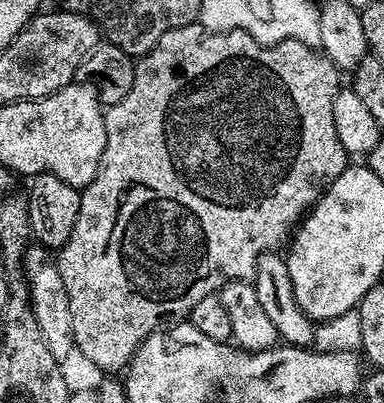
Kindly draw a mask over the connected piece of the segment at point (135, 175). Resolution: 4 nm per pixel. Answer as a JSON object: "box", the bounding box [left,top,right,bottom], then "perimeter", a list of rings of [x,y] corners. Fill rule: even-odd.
{"box":[57,22,349,373],"perimeter":[[[198,22],[178,27],[172,31],[166,31],[161,37],[161,41],[157,41],[157,45],[153,45],[153,49],[136,62],[133,89],[129,89],[129,93],[125,93],[125,97],[121,97],[121,101],[110,104],[106,108],[105,153],[101,153],[101,165],[97,165],[97,177],[88,187],[82,188],[79,196],[81,209],[77,213],[77,221],[73,225],[73,233],[69,237],[69,241],[65,241],[65,245],[58,248],[57,251],[61,281],[65,281],[65,293],[69,293],[70,316],[73,323],[73,337],[75,338],[74,350],[78,354],[83,354],[93,366],[100,367],[103,373],[108,372],[105,370],[108,369],[108,362],[111,359],[122,359],[121,363],[126,365],[130,363],[131,356],[134,355],[135,350],[143,344],[145,337],[149,337],[154,331],[166,328],[168,325],[174,325],[186,320],[191,314],[193,305],[197,305],[197,301],[202,301],[205,297],[216,294],[221,284],[254,280],[255,266],[260,255],[274,252],[276,249],[279,249],[283,242],[284,246],[288,242],[289,236],[296,230],[297,224],[304,218],[305,212],[318,203],[320,197],[323,196],[323,192],[330,187],[331,180],[336,179],[349,166],[347,150],[341,145],[341,141],[337,141],[337,129],[333,125],[333,101],[335,100],[336,93],[341,90],[339,78],[341,78],[339,68],[334,67],[327,60],[326,55],[320,53],[316,48],[305,45],[301,41],[286,39],[280,43],[264,45],[257,42],[253,37],[249,37],[249,33],[244,31],[209,31]]]}

